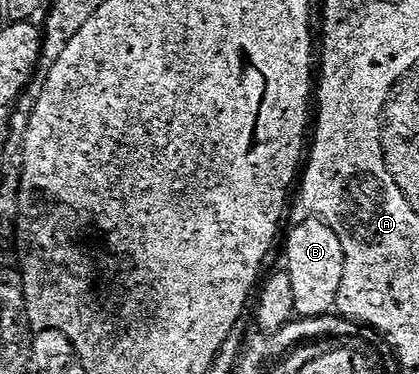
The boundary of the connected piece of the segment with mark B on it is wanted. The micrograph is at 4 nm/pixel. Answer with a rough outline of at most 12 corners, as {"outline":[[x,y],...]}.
{"outline":[[306,215],[285,236],[298,317],[336,305],[343,246]]}

